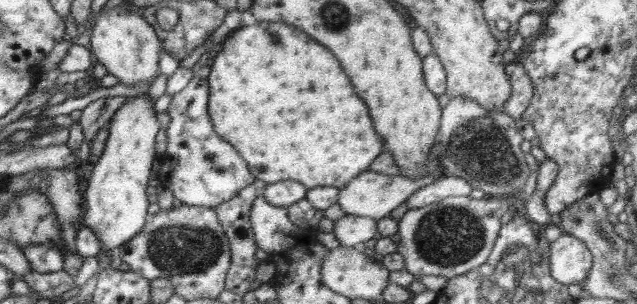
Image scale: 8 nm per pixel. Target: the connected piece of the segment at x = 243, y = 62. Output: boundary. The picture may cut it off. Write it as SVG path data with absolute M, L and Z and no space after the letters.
M260 21L238 27L224 41L207 79L210 85L208 109L215 132L236 148L252 176L267 184L294 180L308 189L334 186L340 190L360 172L370 170L372 162L386 149L372 126L364 100L356 96L334 54L294 25Z

